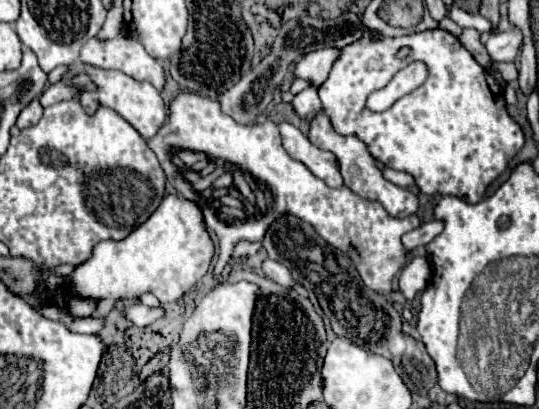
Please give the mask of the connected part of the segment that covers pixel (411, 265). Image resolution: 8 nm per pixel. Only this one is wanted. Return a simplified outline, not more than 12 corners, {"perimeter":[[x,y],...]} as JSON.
{"perimeter":[[410,258],[402,268],[400,292],[412,300],[428,286],[430,260]]}

